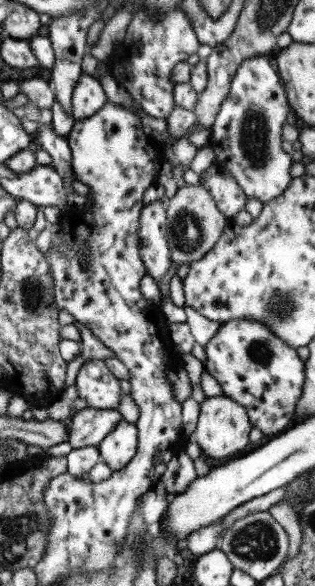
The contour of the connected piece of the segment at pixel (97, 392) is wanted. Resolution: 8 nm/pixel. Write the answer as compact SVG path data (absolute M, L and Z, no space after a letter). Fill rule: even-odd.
M91 359L81 364L74 386L78 398L91 408L114 410L118 407L119 383L102 360Z

